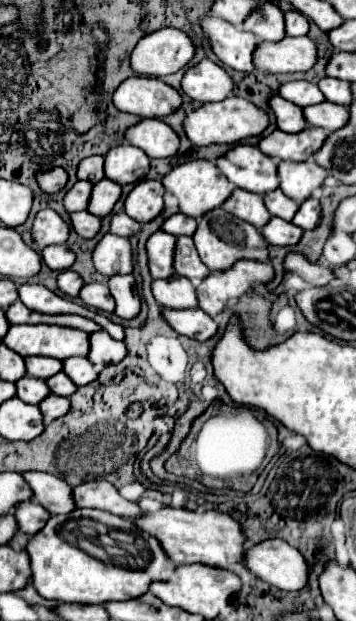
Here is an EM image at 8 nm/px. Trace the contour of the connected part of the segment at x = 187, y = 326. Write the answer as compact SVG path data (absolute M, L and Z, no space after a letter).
M162 308L164 320L182 336L194 338L194 340L208 340L210 336L216 334L218 324L200 308L190 308L190 310L180 310L172 312L170 308Z

